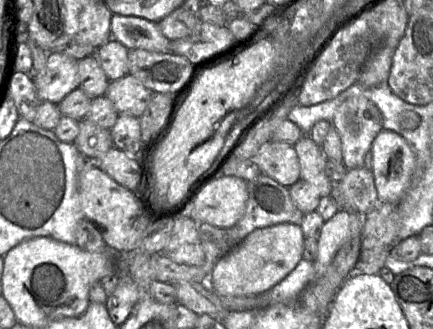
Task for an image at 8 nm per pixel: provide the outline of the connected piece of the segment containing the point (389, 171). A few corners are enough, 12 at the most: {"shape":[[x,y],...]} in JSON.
{"shape":[[385,129],[373,140],[378,199],[397,205],[416,170],[416,153]]}

